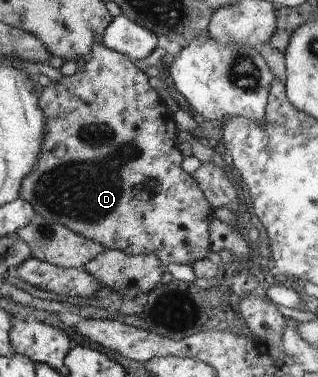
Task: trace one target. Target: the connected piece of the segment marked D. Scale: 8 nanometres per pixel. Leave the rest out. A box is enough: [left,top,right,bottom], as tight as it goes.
[19,43,212,269]

